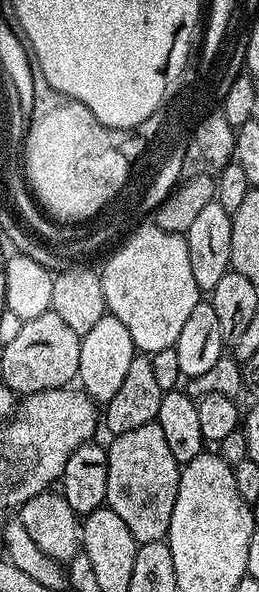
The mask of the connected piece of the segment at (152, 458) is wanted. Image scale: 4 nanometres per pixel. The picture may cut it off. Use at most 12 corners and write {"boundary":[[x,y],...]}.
{"boundary":[[156,422],[107,444],[106,505],[164,539],[182,464]]}

